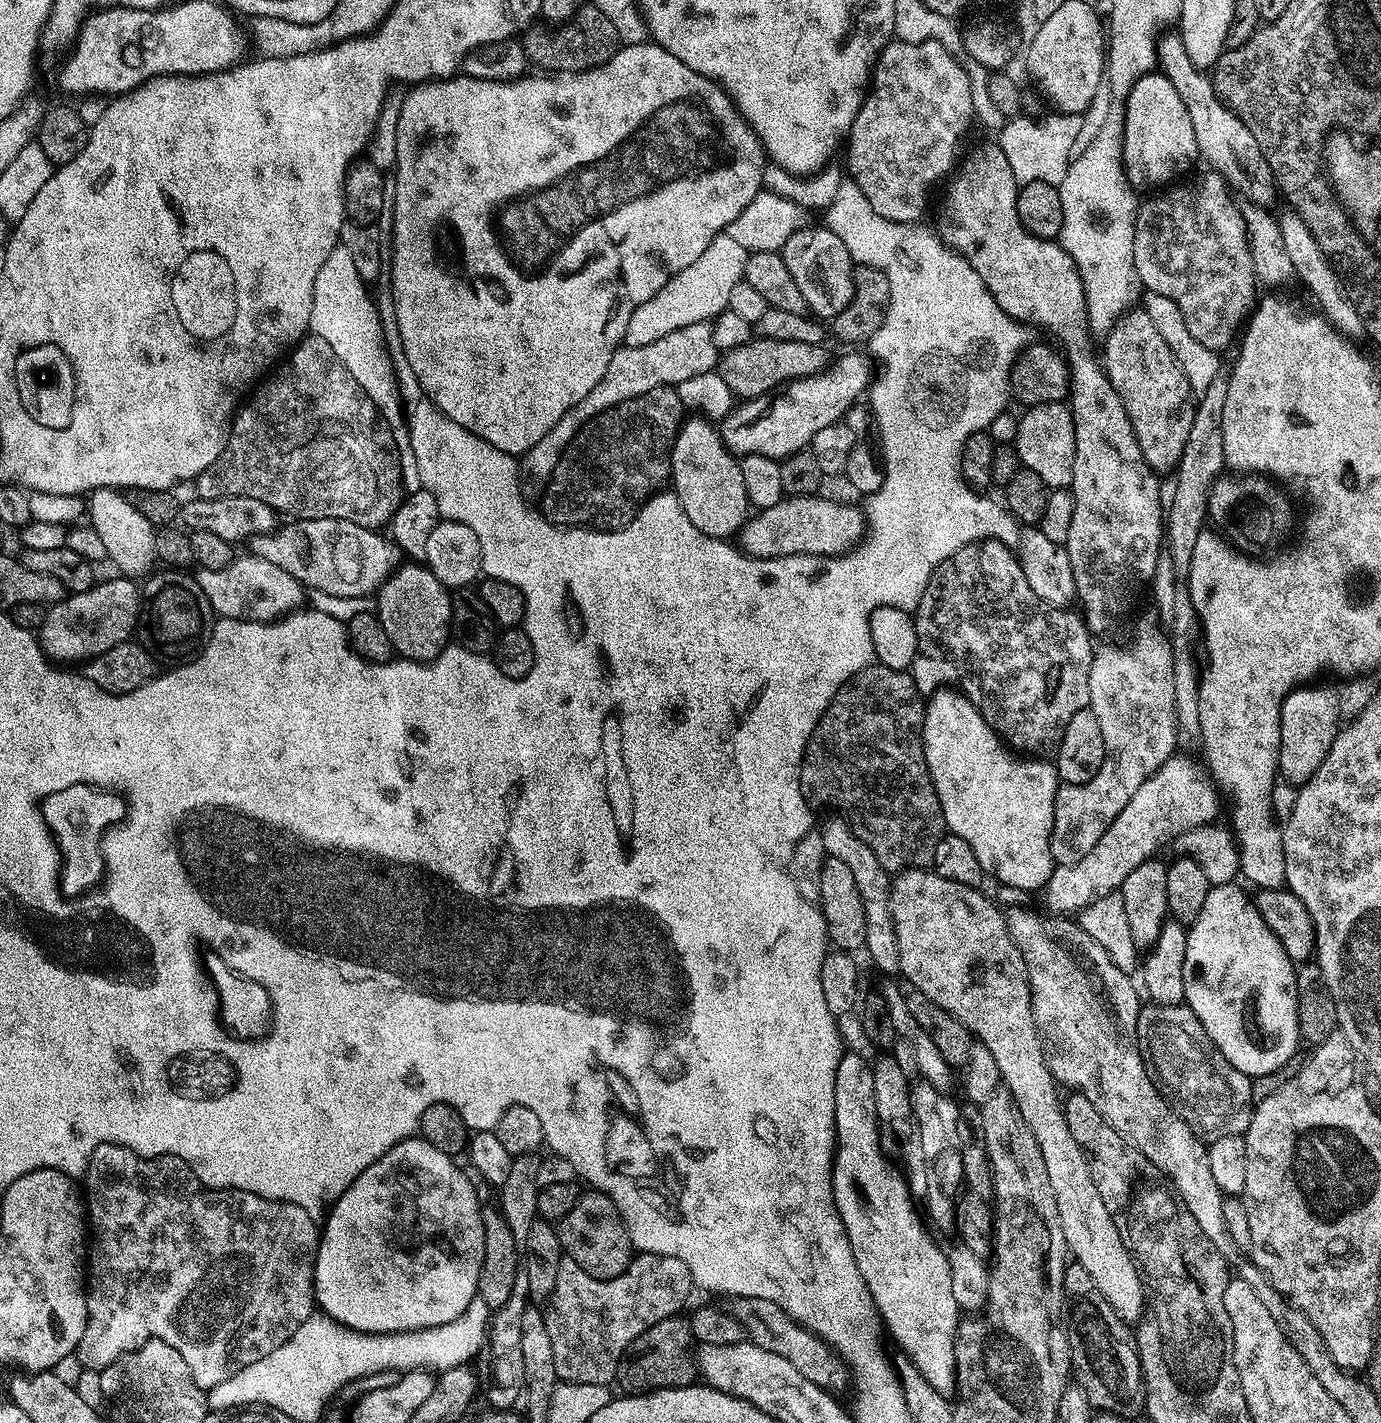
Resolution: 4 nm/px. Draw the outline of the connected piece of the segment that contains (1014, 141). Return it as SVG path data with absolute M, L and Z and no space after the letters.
M1069 112L1051 115L1041 124L1035 124L1027 114L1013 116L1005 119L1003 128L999 129L998 143L1002 154L1006 154L1006 162L1010 162L1010 170L1014 170L1017 185L1046 182L1059 186L1062 178L1066 178L1066 170L1081 143L1085 117Z

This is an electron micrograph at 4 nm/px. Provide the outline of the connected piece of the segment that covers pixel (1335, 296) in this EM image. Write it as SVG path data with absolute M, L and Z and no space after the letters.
M1291 210L1279 213L1278 221L1282 232L1282 243L1286 246L1286 255L1289 256L1290 264L1296 271L1295 279L1301 280L1308 287L1309 294L1316 299L1315 307L1328 319L1329 324L1333 324L1344 336L1363 337L1362 318L1358 318L1358 310L1354 310L1334 266L1328 261L1326 254L1318 250L1318 242L1314 242L1314 234L1310 234L1306 222L1302 222L1300 215Z

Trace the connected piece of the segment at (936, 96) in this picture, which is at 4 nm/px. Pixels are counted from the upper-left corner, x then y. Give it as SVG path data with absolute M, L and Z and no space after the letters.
M893 39L876 60L864 101L846 137L851 183L859 186L866 202L870 202L882 218L899 224L923 221L928 195L944 175L947 177L957 167L962 156L960 143L968 127L974 124L975 115L968 72L954 53L946 50L946 46L938 40L902 42Z

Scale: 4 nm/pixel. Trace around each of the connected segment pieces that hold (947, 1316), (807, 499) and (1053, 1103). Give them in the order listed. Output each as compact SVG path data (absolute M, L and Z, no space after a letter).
M845 1051L834 1074L834 1122L836 1146L832 1153L832 1201L850 1242L854 1262L868 1287L871 1303L880 1311L893 1340L904 1351L901 1353L918 1366L918 1374L922 1374L938 1394L951 1397L956 1390L954 1338L962 1319L962 1309L954 1302L954 1290L950 1290L948 1253L943 1247L940 1249L924 1229L925 1221L922 1216L920 1221L916 1213L916 1204L912 1201L914 1193L907 1179L901 1173L899 1176L880 1153L872 1064L856 1052Z
M824 494L788 496L745 520L738 533L738 547L745 556L759 560L779 556L843 556L859 545L865 531L864 513L857 505L855 508L852 504L839 504L827 500Z
M905 868L903 872L895 873L892 880L892 921L898 938L899 975L905 976L915 991L926 994L930 1002L938 1002L942 1010L962 1022L962 1026L966 1026L973 1037L990 1050L991 1057L998 1064L1003 1087L1014 1098L1018 1114L1024 1119L1024 1124L1030 1126L1030 1134L1034 1134L1034 1142L1038 1142L1038 1150L1042 1150L1050 1190L1054 1190L1054 1202L1058 1202L1062 1238L1066 1238L1071 1259L1090 1274L1090 1282L1098 1286L1114 1314L1118 1314L1125 1324L1135 1325L1146 1311L1144 1283L1140 1280L1134 1258L1118 1234L1118 1226L1114 1226L1114 1218L1110 1218L1110 1210L1106 1210L1106 1202L1102 1202L1102 1194L1098 1194L1086 1154L1082 1154L1082 1146L1074 1142L1074 1134L1070 1134L1070 1126L1066 1126L1062 1096L1056 1093L1058 1085L1050 1074L1044 1047L1034 1026L1030 982L1022 950L1018 950L1012 940L1005 913L999 912L982 893L980 888L950 882L950 878L942 878L942 874L928 868Z

